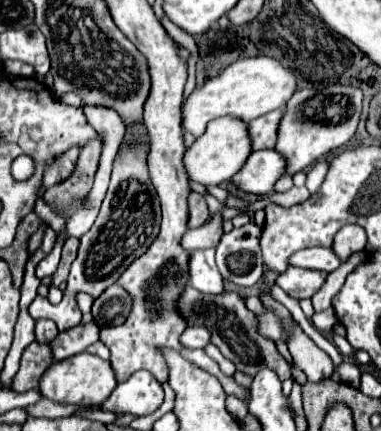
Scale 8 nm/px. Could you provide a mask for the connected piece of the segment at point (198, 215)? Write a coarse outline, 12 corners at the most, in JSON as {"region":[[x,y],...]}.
{"region":[[192,191],[188,197],[188,229],[206,221],[206,201]]}

